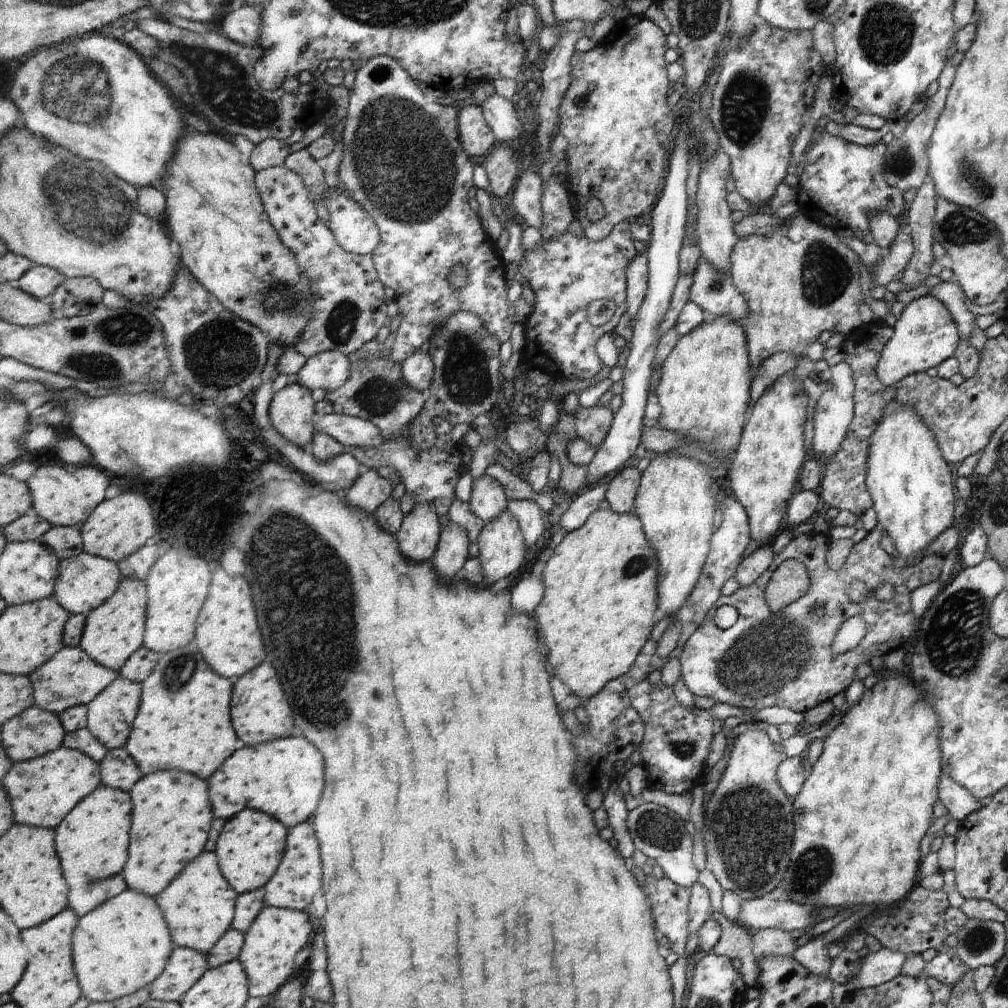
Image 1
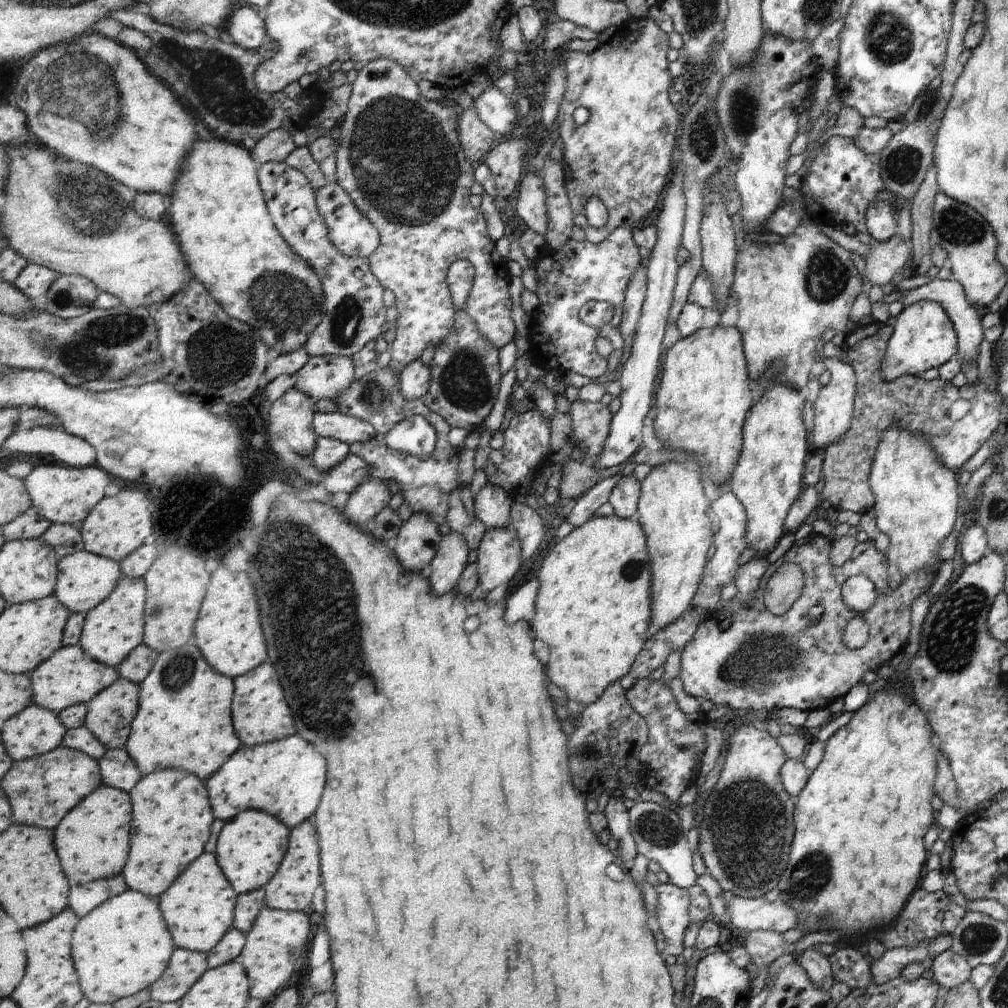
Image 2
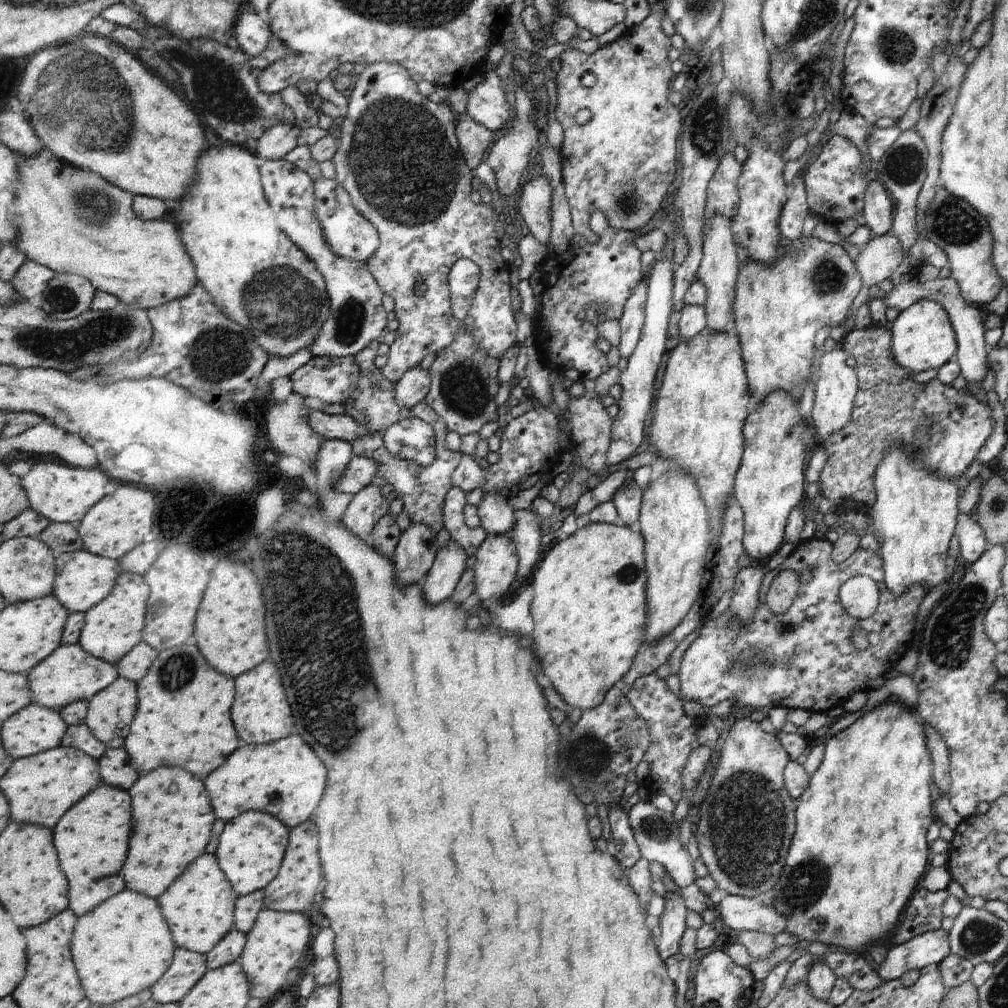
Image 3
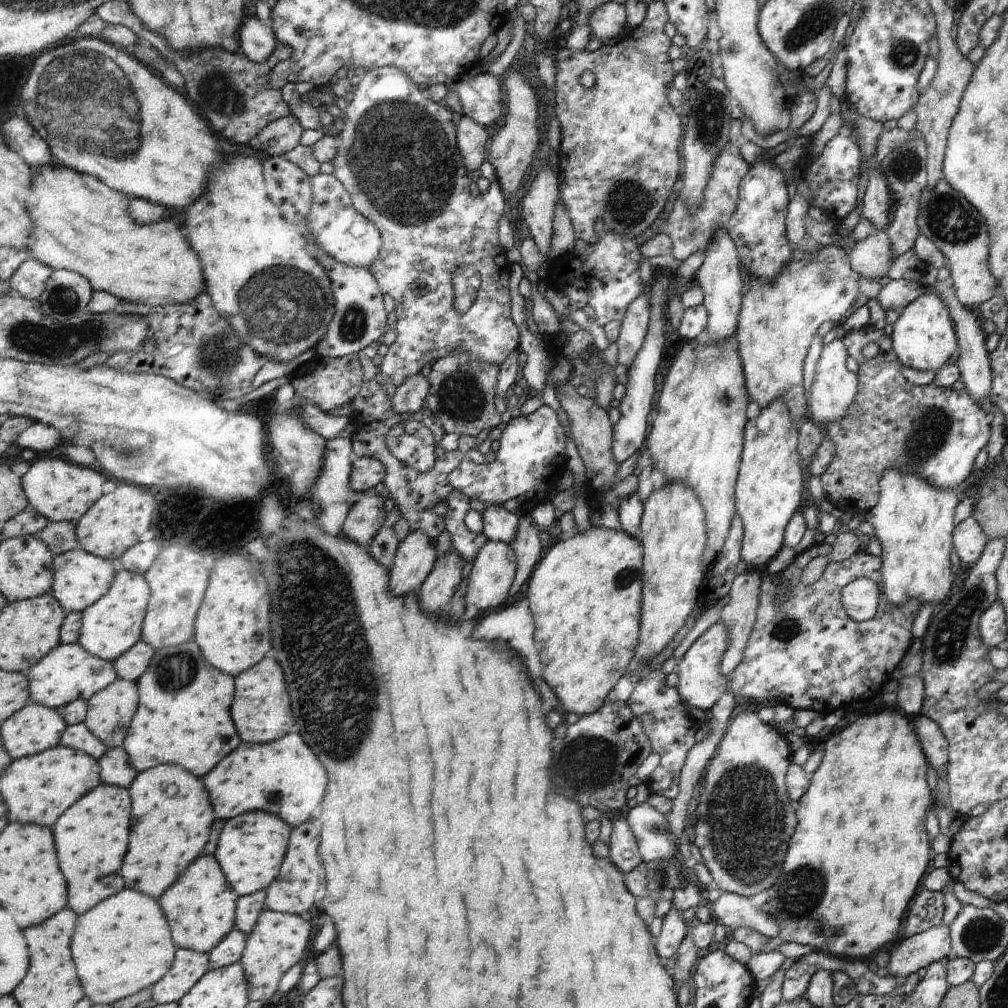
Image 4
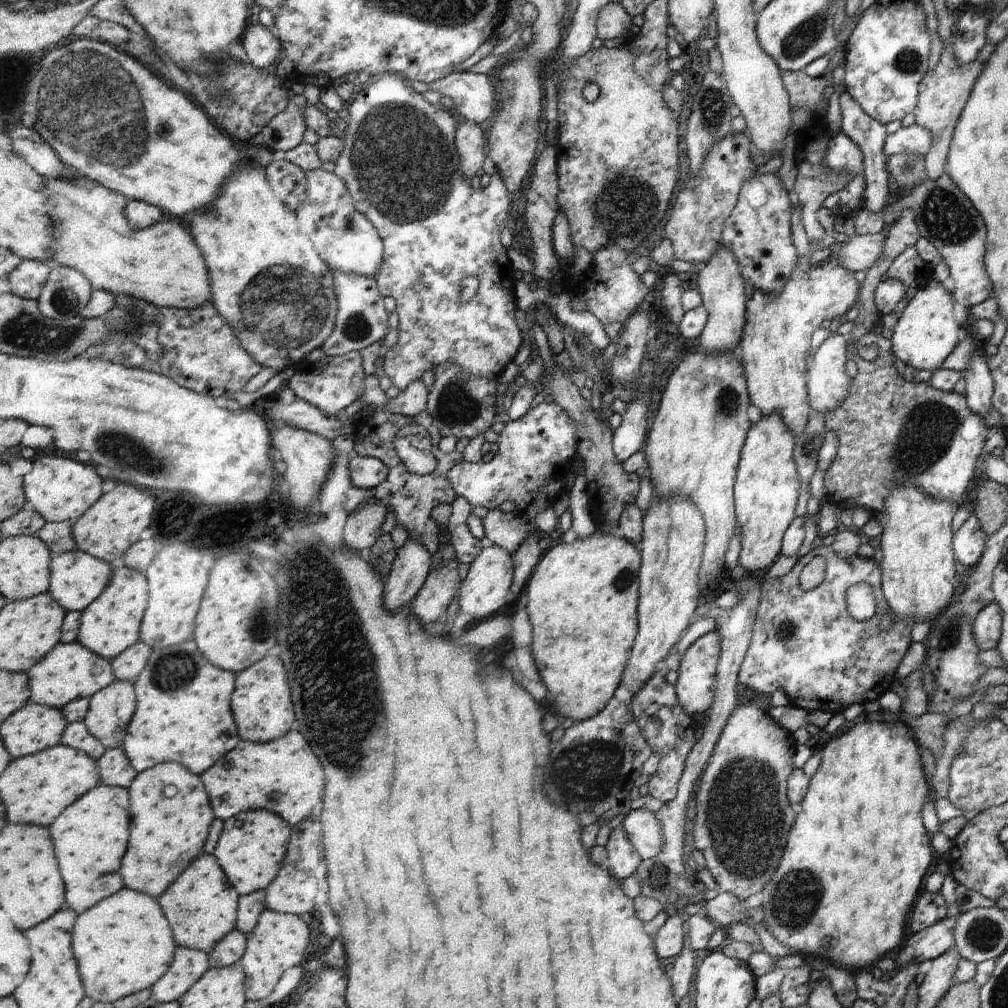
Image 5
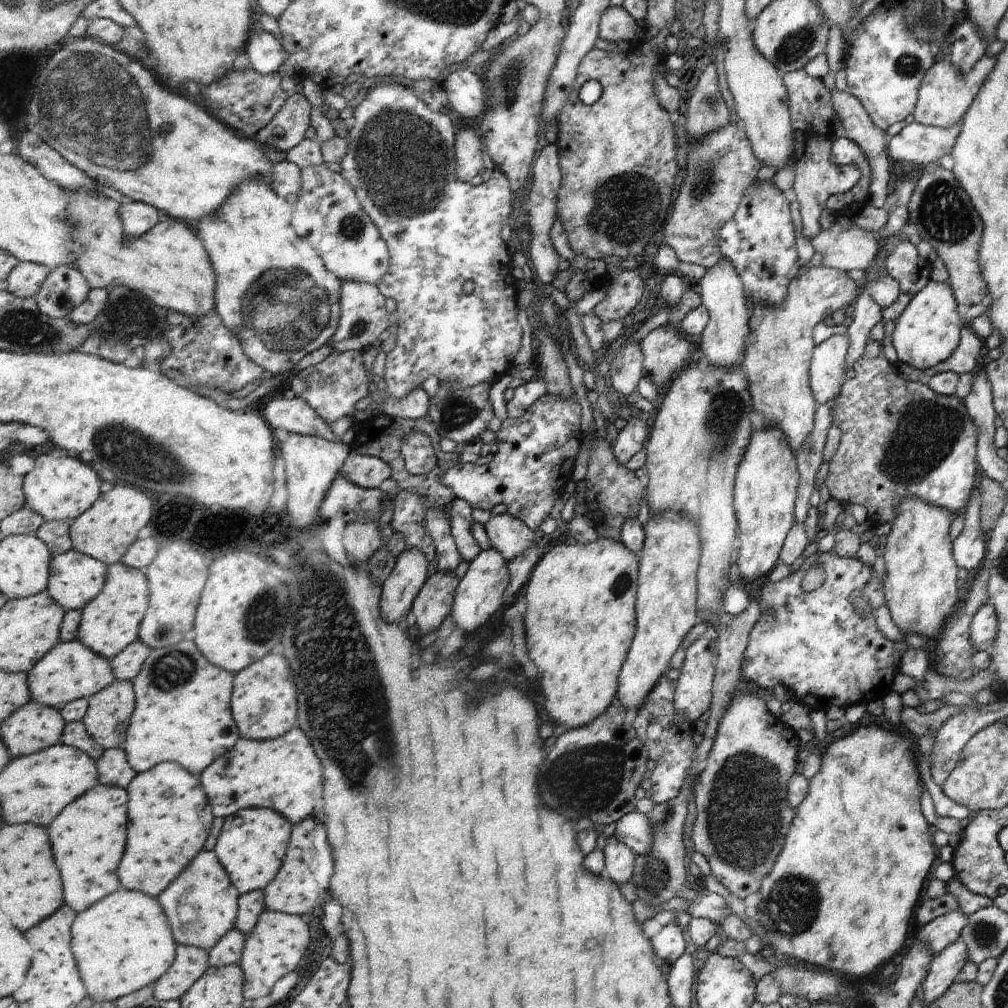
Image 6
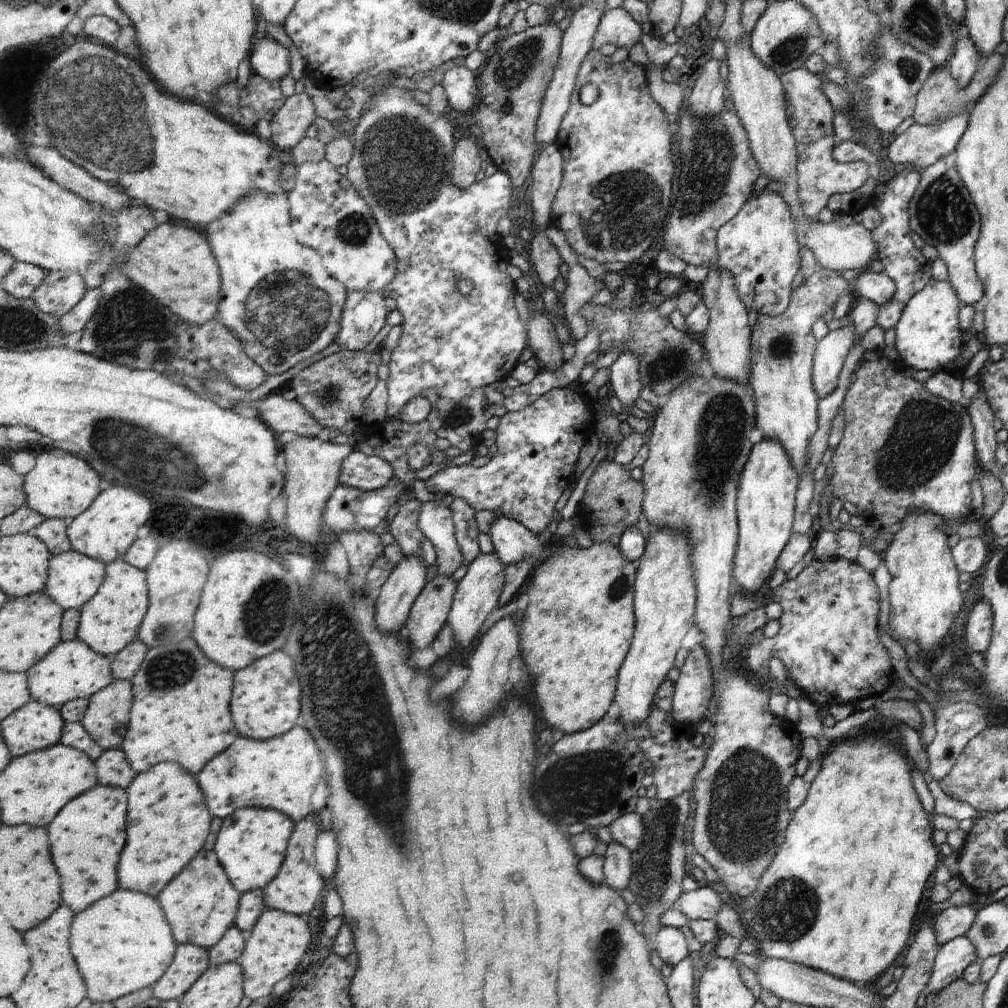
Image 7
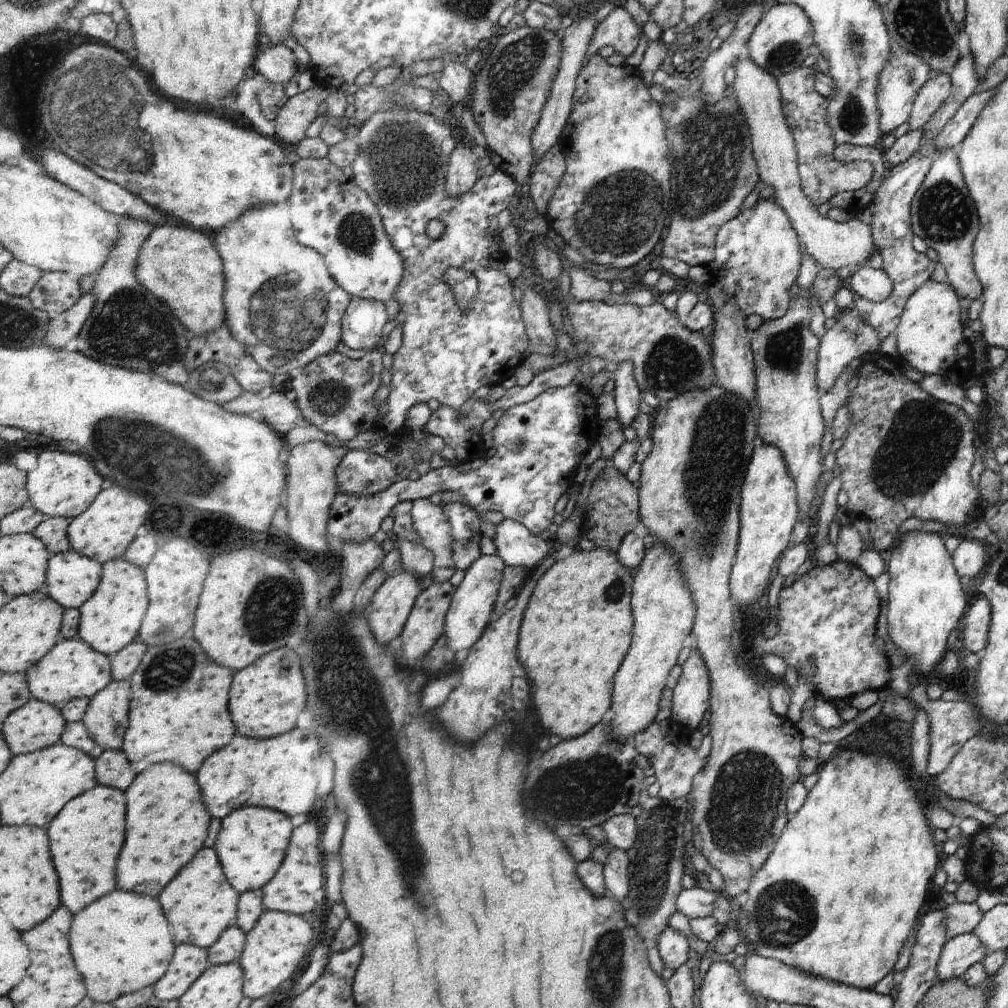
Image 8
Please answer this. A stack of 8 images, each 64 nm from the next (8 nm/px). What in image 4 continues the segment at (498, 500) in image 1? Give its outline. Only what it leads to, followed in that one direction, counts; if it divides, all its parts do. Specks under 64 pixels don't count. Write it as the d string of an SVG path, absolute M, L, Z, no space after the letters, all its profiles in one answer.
M500 504L500 506L487 506L483 515L485 533L491 540L506 542L509 545L516 542L518 530L520 530L519 513L510 512L504 507L504 504Z

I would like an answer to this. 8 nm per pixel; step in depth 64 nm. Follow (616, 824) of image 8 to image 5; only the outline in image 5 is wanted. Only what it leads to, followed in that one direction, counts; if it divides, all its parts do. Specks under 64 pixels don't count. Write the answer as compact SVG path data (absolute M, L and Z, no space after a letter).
M644 808L634 809L623 820L623 824L643 860L656 858L664 852L664 828L657 812Z

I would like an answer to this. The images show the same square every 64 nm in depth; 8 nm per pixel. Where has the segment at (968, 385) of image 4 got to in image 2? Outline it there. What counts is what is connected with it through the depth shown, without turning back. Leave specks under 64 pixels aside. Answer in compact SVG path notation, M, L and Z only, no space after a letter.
M934 278L932 282L924 284L914 290L908 290L905 292L900 291L900 302L902 302L904 307L914 304L920 300L930 300L938 302L940 306L946 311L946 314L951 318L956 336L958 339L958 350L956 358L961 362L970 362L974 364L978 360L978 346L980 342L984 340L984 328L980 324L982 316L978 314L978 310L972 306L972 303L967 299L962 285L954 280L940 280Z

